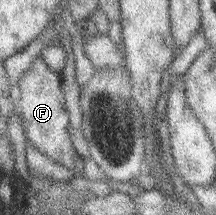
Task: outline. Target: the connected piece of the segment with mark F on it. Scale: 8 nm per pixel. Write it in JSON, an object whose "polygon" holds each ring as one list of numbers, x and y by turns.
{"polygon":[[39,55,34,57,17,82,20,92,18,112,24,126,24,137,32,147,56,165,70,171,72,177,78,178,82,177,83,160,73,149,66,132,68,116,64,110,64,98,60,90,61,77,58,74,59,72,50,71]]}

